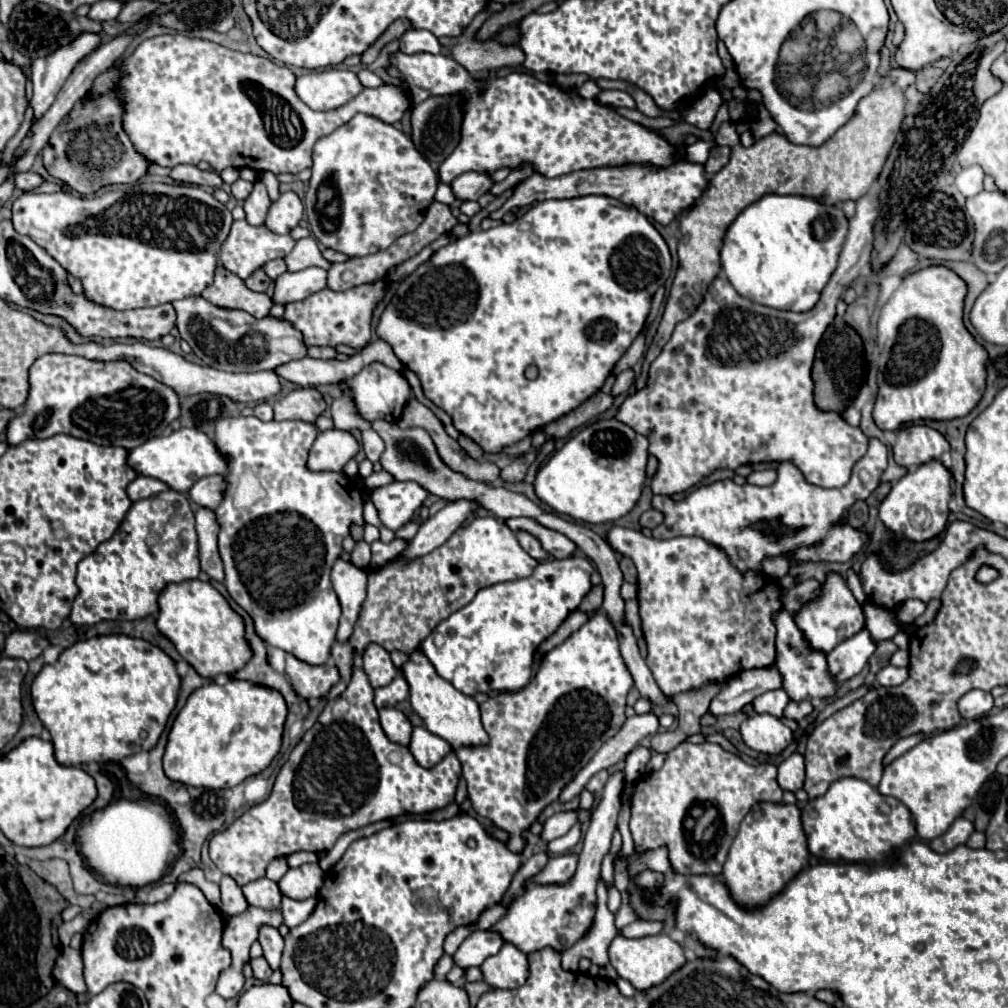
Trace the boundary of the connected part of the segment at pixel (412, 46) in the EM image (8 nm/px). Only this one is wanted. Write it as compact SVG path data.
M410 29L400 37L400 51L406 55L414 55L414 53L438 55L442 53L442 45L430 31Z

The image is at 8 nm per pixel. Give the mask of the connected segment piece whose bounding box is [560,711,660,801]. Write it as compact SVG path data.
M652 711L626 719L626 723L620 727L620 731L612 739L608 739L600 747L600 751L592 757L592 761L584 769L580 769L576 773L576 777L566 785L566 789L560 795L560 801L574 799L584 789L584 785L588 783L588 779L594 773L598 773L600 769L608 769L610 765L624 759L638 745L640 739L658 733L658 729L660 729L658 717Z

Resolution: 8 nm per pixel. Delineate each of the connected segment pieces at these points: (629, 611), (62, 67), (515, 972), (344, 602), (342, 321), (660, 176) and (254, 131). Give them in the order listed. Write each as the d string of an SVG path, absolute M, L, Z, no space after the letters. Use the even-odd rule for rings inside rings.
M626 601L626 619L634 629L634 635L640 639L642 637L642 627L640 627L640 615L638 615L638 601Z
M84 31L84 35L78 35L68 45L60 47L60 51L54 51L52 55L44 59L34 59L30 63L33 85L32 107L36 119L50 109L58 91L64 85L64 79L68 79L68 75L84 57L98 49L100 41L102 33L96 35Z
M506 943L494 957L488 957L480 969L484 973L484 981L490 987L522 987L524 979L528 979L528 955L516 951L512 943Z
M338 559L332 569L332 585L340 599L342 613L356 613L358 617L366 595L366 573L352 563Z
M376 279L376 283L364 283L360 287L352 287L348 291L332 291L332 289L322 289L318 293L312 293L304 301L288 303L286 311L282 315L284 321L292 323L302 335L304 335L304 345L348 345L352 349L364 349L370 343L370 323L372 323L372 313L376 305L384 299L386 291L390 289L390 283L386 285L386 279Z
M678 159L678 163L658 169L658 171L648 165L622 165L622 167L600 167L600 169L592 169L592 171L576 171L576 173L552 179L533 173L513 189L512 196L500 209L492 212L489 218L501 220L512 209L532 205L537 200L606 195L606 197L618 199L624 205L636 207L640 213L644 213L646 217L652 217L654 221L658 221L662 225L668 225L682 209L690 207L702 195L706 183L708 181L704 175L704 167L686 163L684 159Z
M160 35L146 39L138 45L138 49L122 61L122 99L124 99L124 129L134 143L136 151L140 151L150 163L158 163L162 167L176 167L180 163L198 165L200 161L208 161L214 171L222 171L226 167L250 167L256 173L272 171L280 173L300 173L312 165L312 147L322 137L348 123L356 113L368 113L378 117L384 123L396 123L402 119L406 111L412 107L410 91L402 89L394 83L384 83L376 89L364 89L344 107L332 111L312 111L294 91L296 75L288 67L278 67L266 57L244 55L238 51L230 51L222 45L216 45L206 39L184 37L184 35ZM260 109L278 109L286 111L286 115L298 115L302 125L302 135L290 137L290 147L278 147L266 135Z

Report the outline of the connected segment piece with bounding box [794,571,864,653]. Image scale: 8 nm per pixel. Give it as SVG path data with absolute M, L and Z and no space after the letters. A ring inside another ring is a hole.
M830 571L826 575L826 581L820 585L820 591L822 593L816 599L812 599L798 613L794 613L794 621L814 651L828 653L838 643L850 639L852 635L856 635L858 631L864 629L864 613L862 613L860 603L852 595L852 591L848 589L846 579L840 573Z

